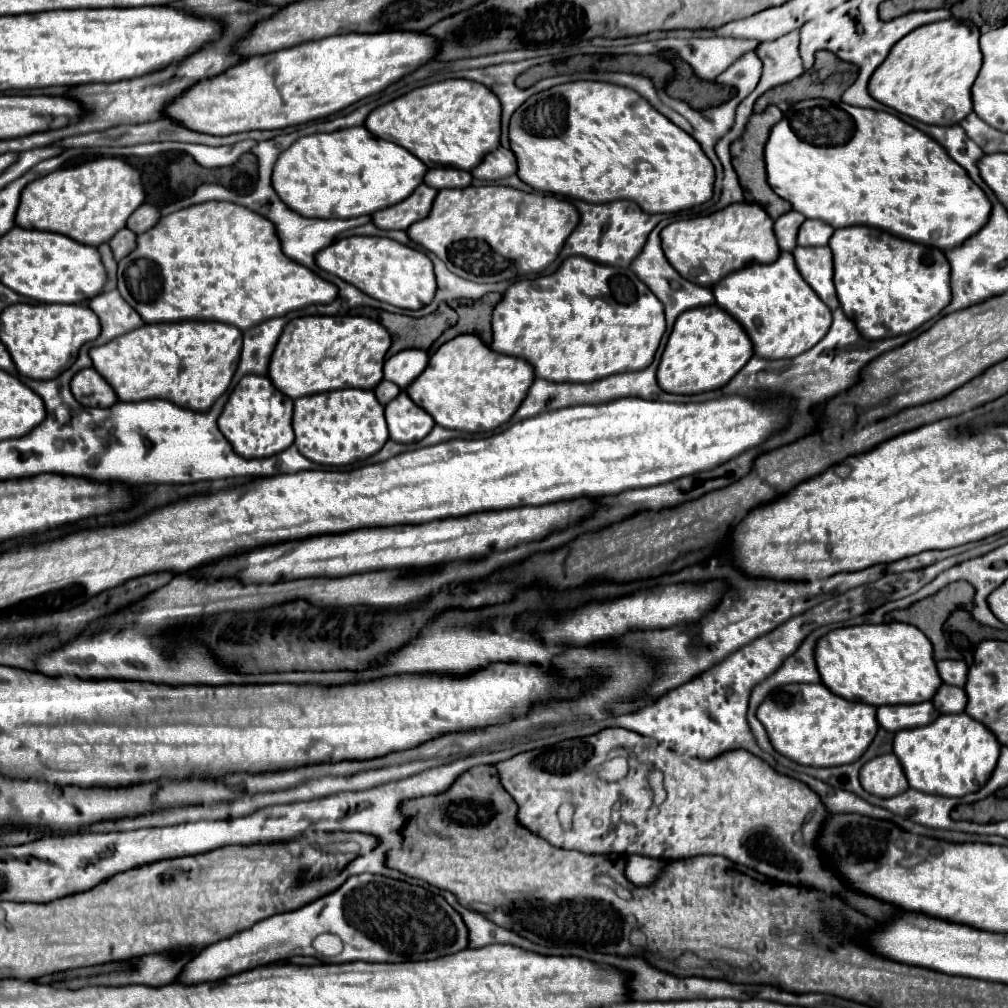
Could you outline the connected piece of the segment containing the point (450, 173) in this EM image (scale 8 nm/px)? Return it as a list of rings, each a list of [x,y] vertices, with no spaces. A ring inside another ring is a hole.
[[[432,168],[424,176],[424,184],[442,190],[442,188],[468,188],[472,186],[472,174],[458,168]]]

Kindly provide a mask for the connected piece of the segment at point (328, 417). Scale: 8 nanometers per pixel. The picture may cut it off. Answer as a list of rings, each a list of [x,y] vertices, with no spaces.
[[[344,388],[298,398],[294,402],[294,444],[316,464],[346,466],[376,454],[388,440],[384,408],[372,390]]]

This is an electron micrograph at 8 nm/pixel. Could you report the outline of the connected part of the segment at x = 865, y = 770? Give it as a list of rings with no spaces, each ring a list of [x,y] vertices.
[[[894,754],[876,756],[860,770],[862,788],[880,798],[892,798],[910,788],[906,774]]]

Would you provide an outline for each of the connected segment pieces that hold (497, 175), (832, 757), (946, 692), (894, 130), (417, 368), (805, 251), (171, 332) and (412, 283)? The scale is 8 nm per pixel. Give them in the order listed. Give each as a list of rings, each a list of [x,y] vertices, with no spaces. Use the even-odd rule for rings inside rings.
[[[500,144],[498,150],[486,154],[486,158],[472,170],[476,180],[502,180],[508,178],[512,174],[516,174],[518,170],[518,162],[514,152],[509,148],[504,148]]]
[[[788,684],[774,690],[758,708],[758,720],[764,724],[774,750],[802,766],[838,766],[856,762],[872,744],[878,732],[876,708],[870,704],[850,702],[830,692],[824,684]]]
[[[942,684],[938,688],[938,692],[934,694],[932,702],[940,714],[960,714],[960,712],[964,712],[964,708],[968,704],[968,696],[966,696],[964,688]]]
[[[822,98],[802,100],[790,110],[792,112],[770,132],[764,152],[766,172],[772,190],[806,218],[822,220],[834,228],[854,224],[872,226],[944,252],[972,238],[990,220],[992,206],[982,188],[968,178],[966,170],[962,170],[934,138],[900,118],[870,108],[832,104]]]
[[[402,350],[384,362],[384,380],[406,390],[428,366],[428,354],[422,350]]]
[[[798,246],[794,252],[796,266],[804,280],[812,286],[812,290],[820,296],[820,300],[830,308],[836,310],[840,306],[836,298],[836,288],[832,282],[834,266],[832,266],[832,252],[828,246],[822,248],[804,248]]]
[[[184,320],[170,324],[144,324],[104,346],[94,346],[90,350],[90,358],[94,362],[94,368],[106,378],[106,382],[110,382],[120,400],[136,402],[148,398],[164,398],[182,408],[204,412],[228,390],[240,362],[240,350],[242,332],[236,326],[208,320]]]
[[[378,236],[342,238],[330,244],[326,250],[320,250],[316,264],[322,270],[356,286],[364,294],[406,310],[418,310],[430,304],[436,294],[436,276],[432,260],[424,252],[408,248],[390,238],[378,238]]]

